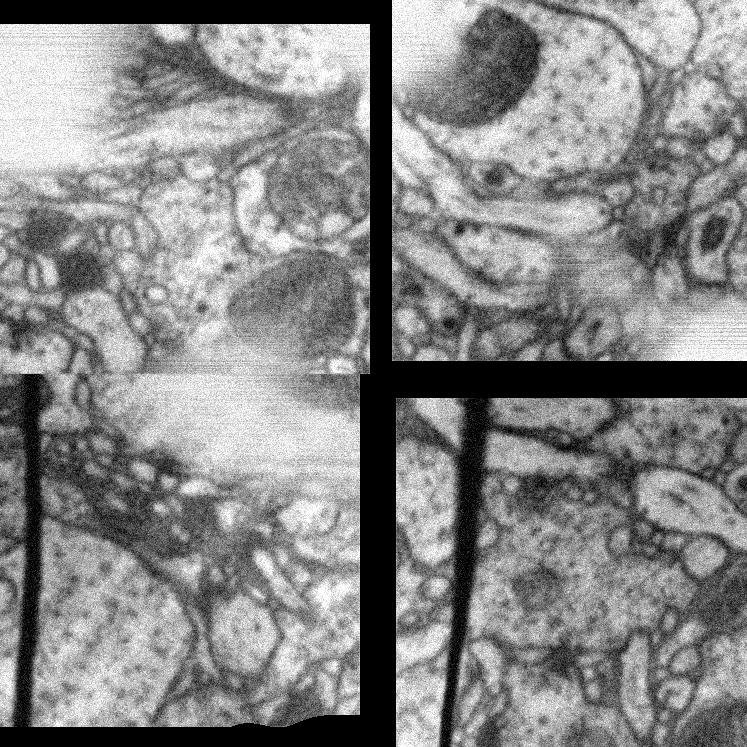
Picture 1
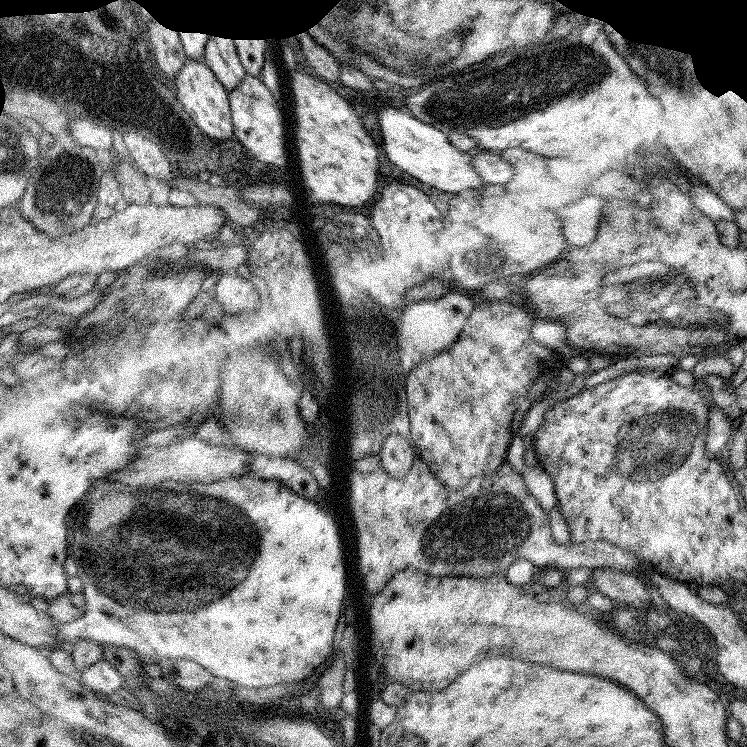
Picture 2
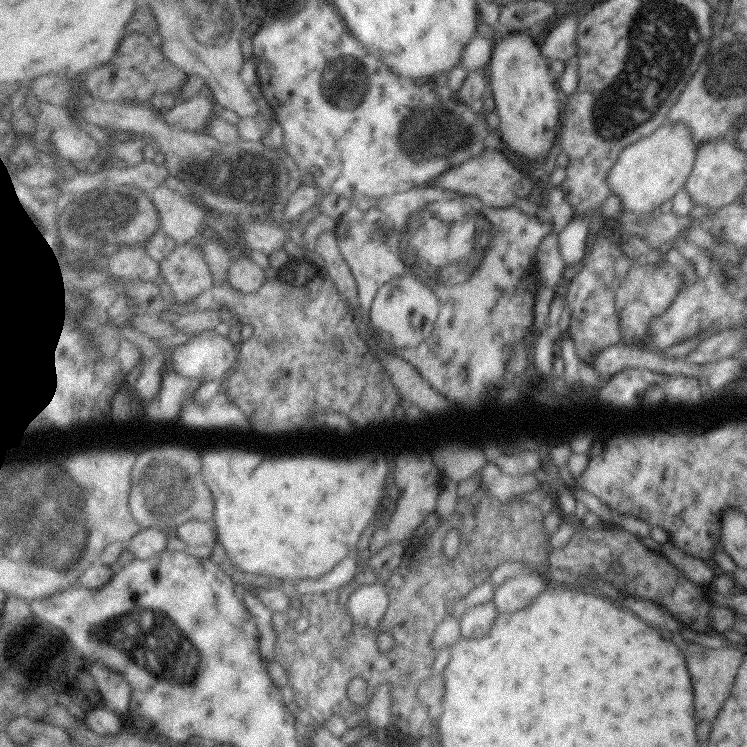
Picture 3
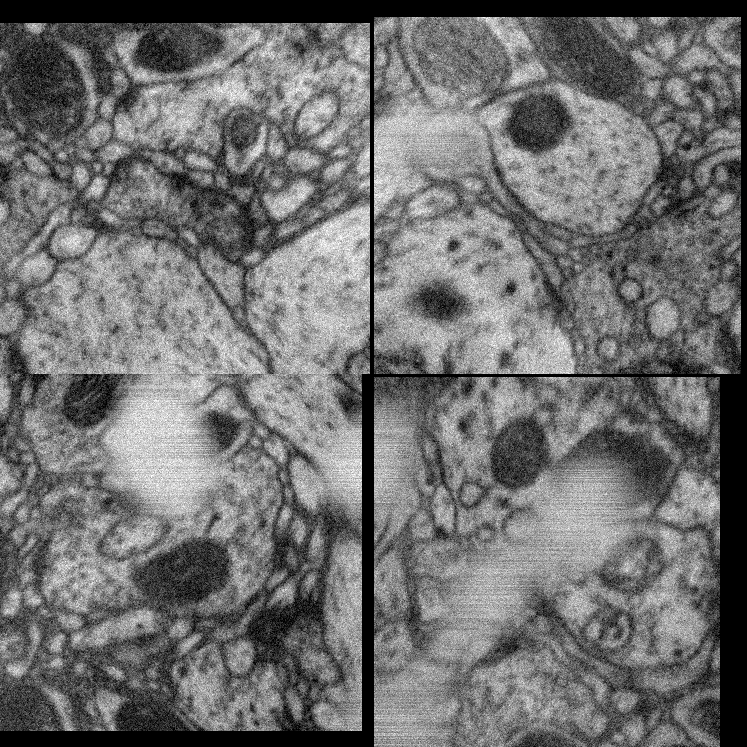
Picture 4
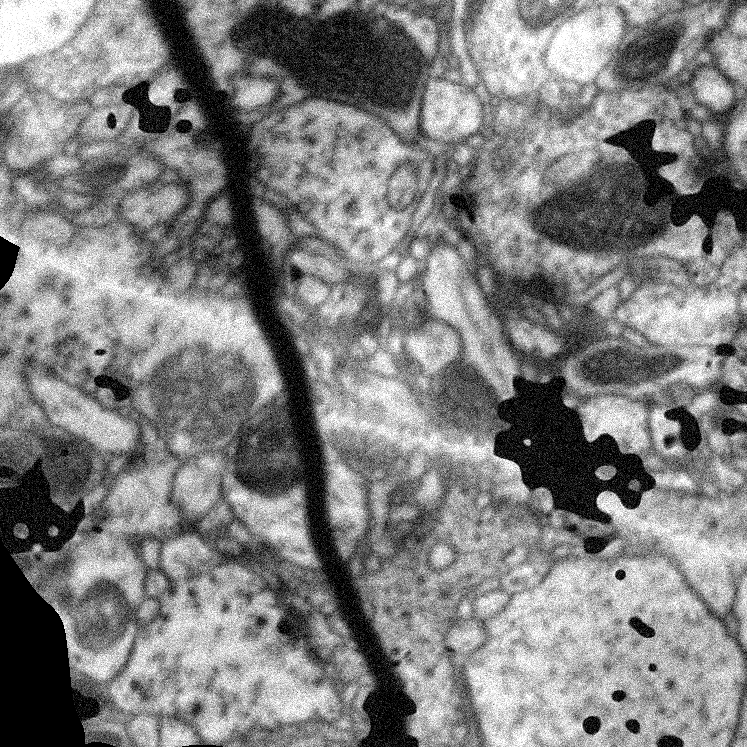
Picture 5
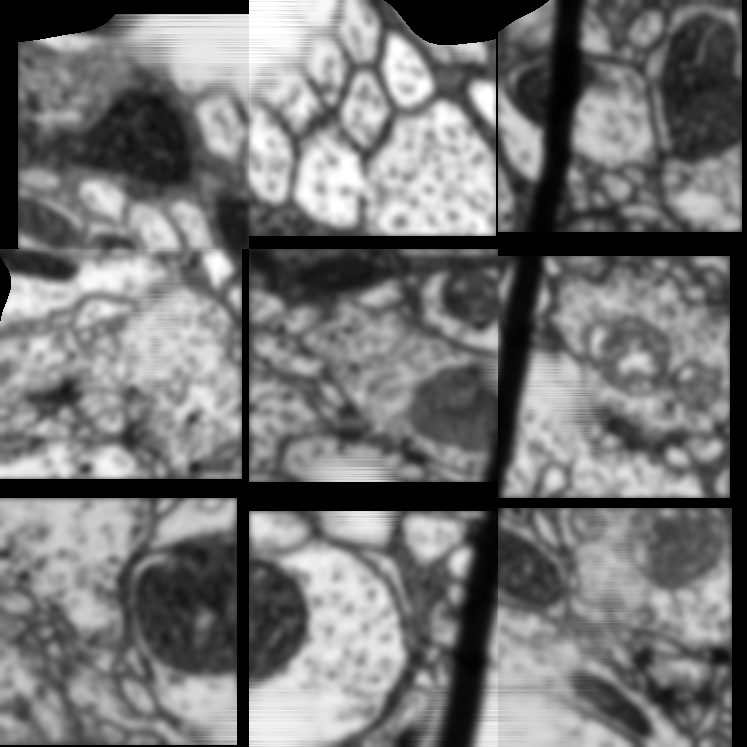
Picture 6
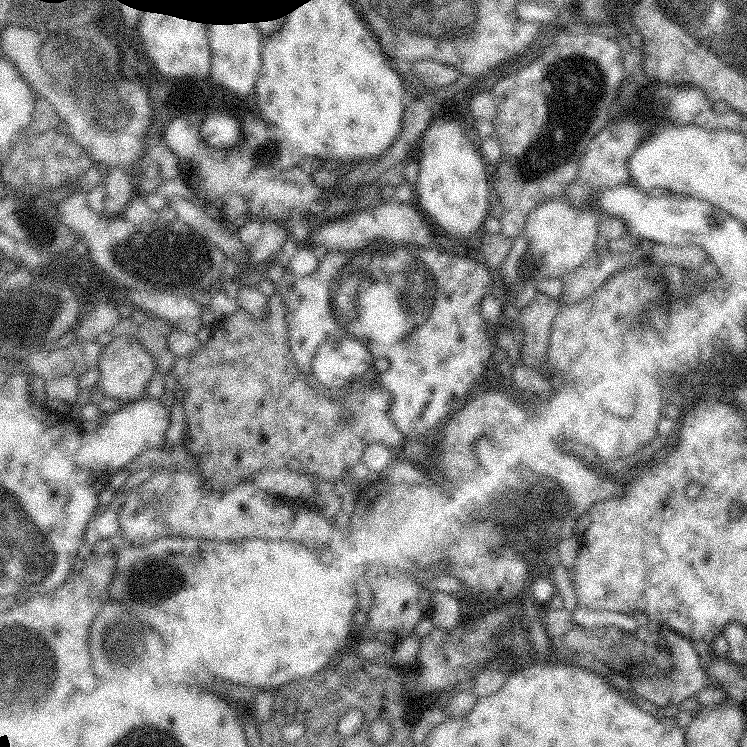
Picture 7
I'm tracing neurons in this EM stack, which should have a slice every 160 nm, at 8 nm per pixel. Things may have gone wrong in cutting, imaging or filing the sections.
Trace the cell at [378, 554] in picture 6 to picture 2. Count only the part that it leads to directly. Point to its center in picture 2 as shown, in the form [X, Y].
[300, 479]

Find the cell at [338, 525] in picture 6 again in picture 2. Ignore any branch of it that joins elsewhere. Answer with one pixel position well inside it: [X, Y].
[267, 412]

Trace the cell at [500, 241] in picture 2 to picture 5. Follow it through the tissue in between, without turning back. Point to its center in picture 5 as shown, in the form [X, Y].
[586, 45]

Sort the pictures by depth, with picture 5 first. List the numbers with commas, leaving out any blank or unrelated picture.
5, 4, 3, 7, 1, 2, 6

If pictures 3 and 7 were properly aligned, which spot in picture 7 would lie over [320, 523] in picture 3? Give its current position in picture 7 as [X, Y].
[307, 633]

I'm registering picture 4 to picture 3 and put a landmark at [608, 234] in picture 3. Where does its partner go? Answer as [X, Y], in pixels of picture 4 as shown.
[86, 501]

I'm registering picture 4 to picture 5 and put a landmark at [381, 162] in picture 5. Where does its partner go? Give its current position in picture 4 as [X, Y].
[647, 571]

